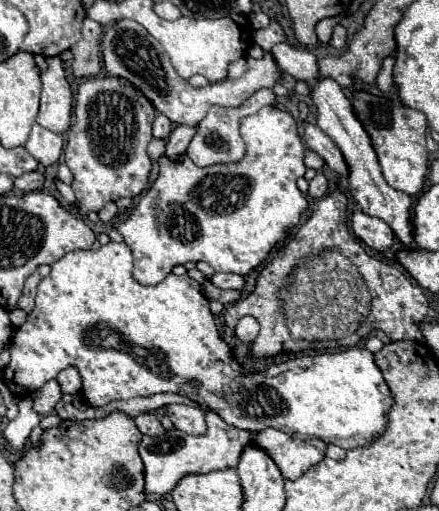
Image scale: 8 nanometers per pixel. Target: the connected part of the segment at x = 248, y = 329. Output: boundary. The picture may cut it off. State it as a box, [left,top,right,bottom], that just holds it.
[235,317,259,341]

